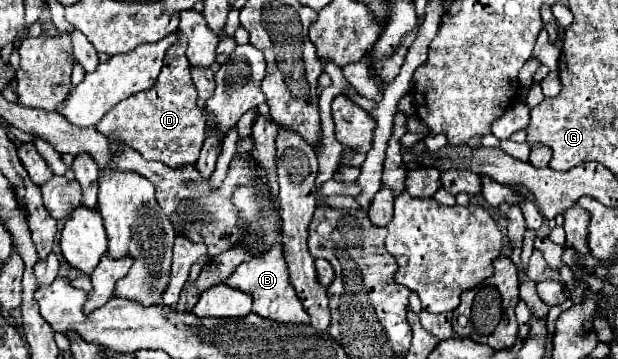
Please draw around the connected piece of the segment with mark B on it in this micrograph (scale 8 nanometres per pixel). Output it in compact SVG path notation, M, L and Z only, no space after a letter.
M272 244L270 250L256 254L252 260L236 266L236 270L230 274L230 278L224 284L250 294L254 300L254 304L252 304L254 314L260 314L264 318L278 320L278 322L296 322L296 324L310 322L310 316L306 314L306 310L304 310L304 306L302 306L300 298L296 296L296 290L290 282L290 272L288 272L288 266L284 260L284 246L282 244Z

